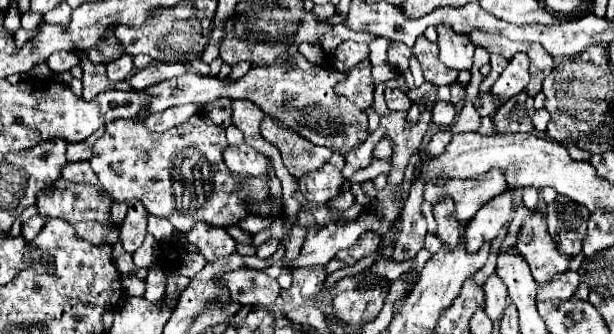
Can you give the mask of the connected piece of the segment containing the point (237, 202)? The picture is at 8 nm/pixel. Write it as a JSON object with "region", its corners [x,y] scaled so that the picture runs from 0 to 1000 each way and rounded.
{"region":[[[319,338],[300,374],[290,374],[287,386],[267,398],[241,398],[231,380],[231,362],[192,356],[179,362],[169,380],[169,404],[153,428],[147,494],[186,602],[225,596],[235,608],[241,638],[274,656],[290,692],[309,686],[316,662],[339,662],[342,674],[352,680],[375,680],[410,644],[407,614],[430,608],[440,584],[440,566],[436,548],[423,542],[420,530],[378,521],[378,512],[365,494],[362,470],[368,440],[371,422],[365,386],[349,374],[342,350],[332,338]]]}

